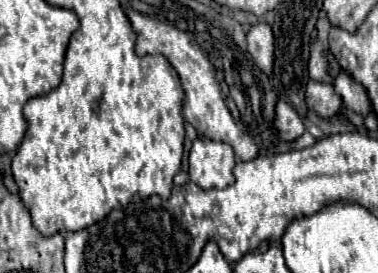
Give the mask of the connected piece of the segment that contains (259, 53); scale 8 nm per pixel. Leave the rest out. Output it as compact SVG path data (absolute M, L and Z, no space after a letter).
M258 23L248 31L248 53L254 63L266 73L272 73L274 65L274 35L266 23Z

